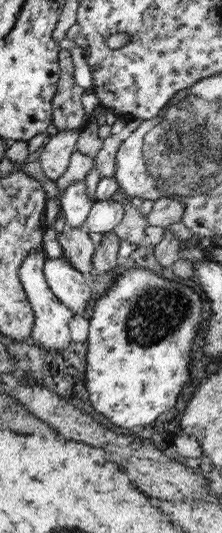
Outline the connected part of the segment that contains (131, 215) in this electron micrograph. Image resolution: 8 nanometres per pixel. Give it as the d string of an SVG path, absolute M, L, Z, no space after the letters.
M120 191L112 195L111 198L120 202L124 208L121 222L116 227L113 227L112 231L120 240L128 241L128 243L136 245L145 243L146 235L144 234L144 229L146 229L147 221L143 213L138 210L138 207L131 206L128 198Z

